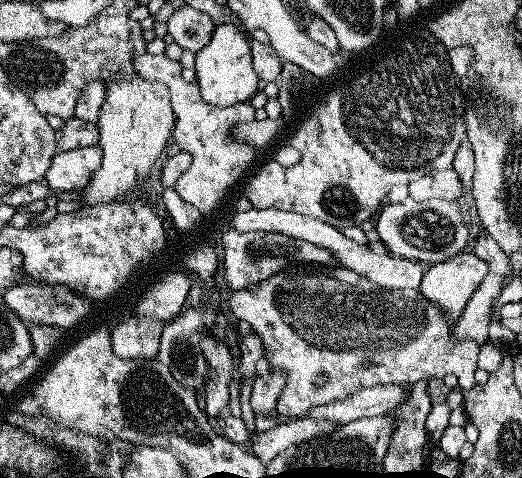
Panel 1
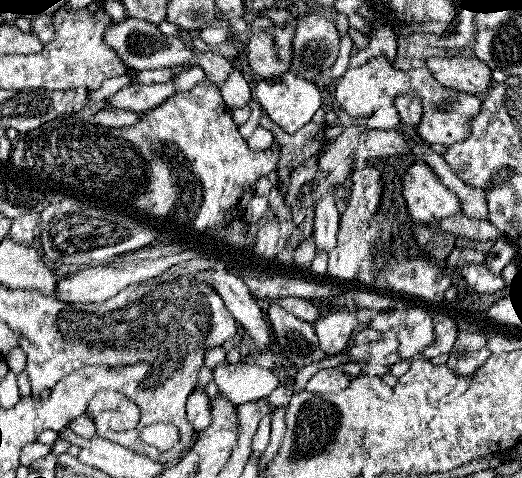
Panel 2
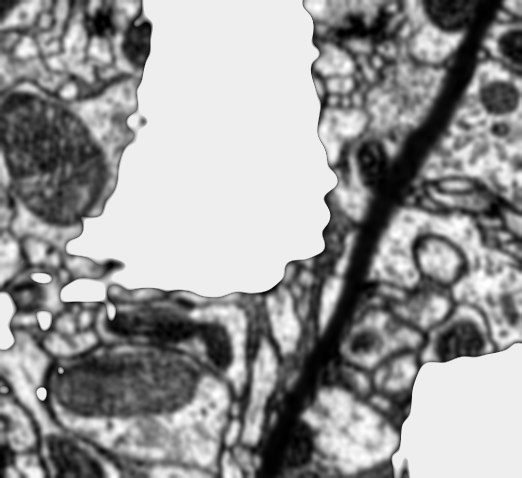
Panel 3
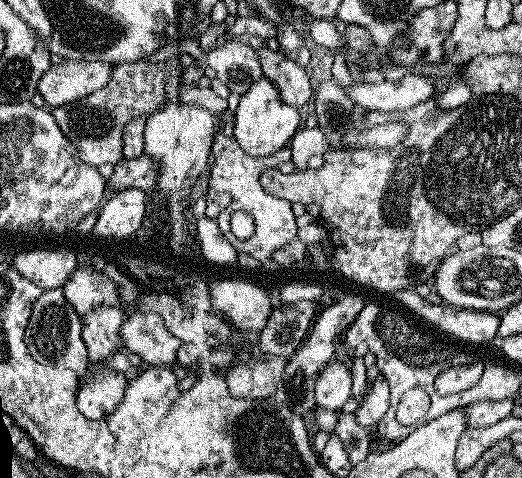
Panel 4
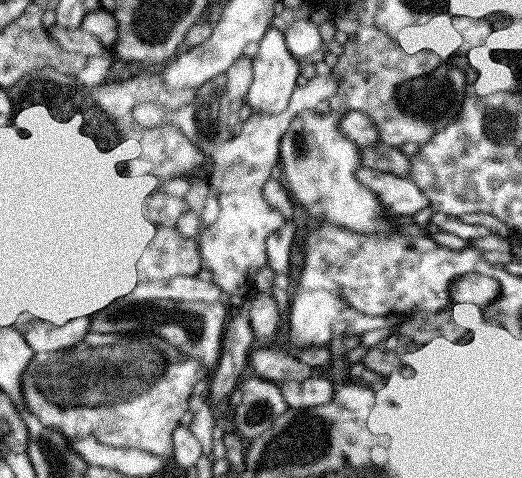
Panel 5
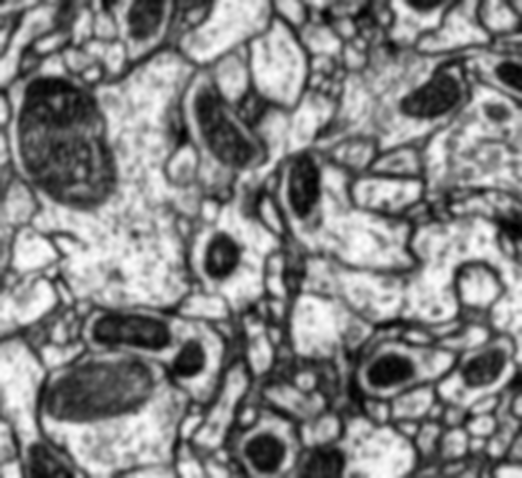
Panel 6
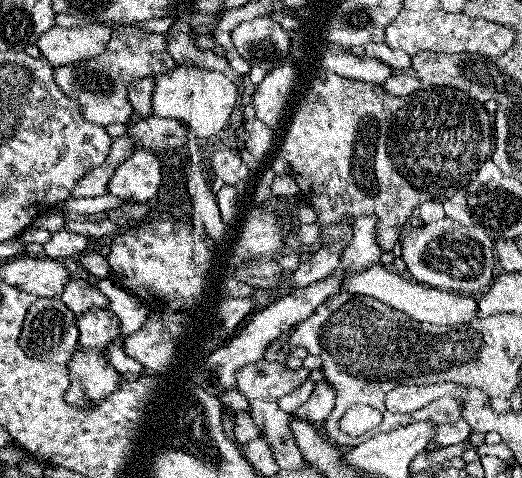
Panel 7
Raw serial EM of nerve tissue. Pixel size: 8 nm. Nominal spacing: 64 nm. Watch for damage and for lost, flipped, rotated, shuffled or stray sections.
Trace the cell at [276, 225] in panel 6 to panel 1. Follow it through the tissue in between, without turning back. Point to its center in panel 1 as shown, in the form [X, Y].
[177, 165]

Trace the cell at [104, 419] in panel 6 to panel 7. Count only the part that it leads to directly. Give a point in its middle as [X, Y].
[368, 346]

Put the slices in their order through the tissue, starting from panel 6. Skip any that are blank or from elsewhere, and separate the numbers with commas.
6, 3, 5, 1, 4, 7, 2

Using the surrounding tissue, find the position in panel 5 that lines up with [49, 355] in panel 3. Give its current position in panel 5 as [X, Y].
[35, 355]

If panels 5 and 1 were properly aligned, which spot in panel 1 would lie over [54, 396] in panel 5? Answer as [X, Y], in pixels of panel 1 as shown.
[400, 342]

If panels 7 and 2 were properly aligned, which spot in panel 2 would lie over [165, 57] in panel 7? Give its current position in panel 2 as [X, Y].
[396, 62]

